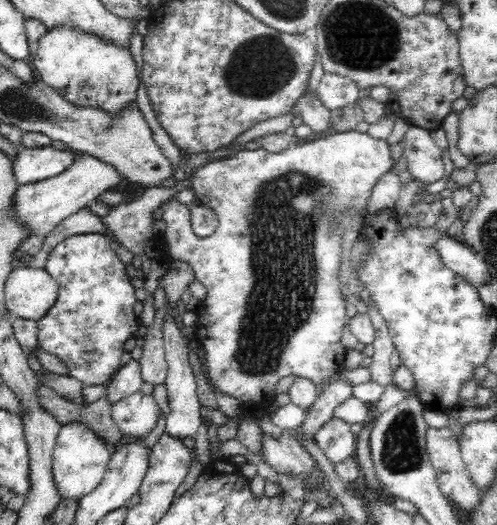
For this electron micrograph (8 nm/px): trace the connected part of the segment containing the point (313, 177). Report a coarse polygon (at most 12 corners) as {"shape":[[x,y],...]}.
{"shape":[[358,130],[198,168],[157,256],[206,287],[205,378],[267,414],[347,349],[340,210],[392,169]]}

